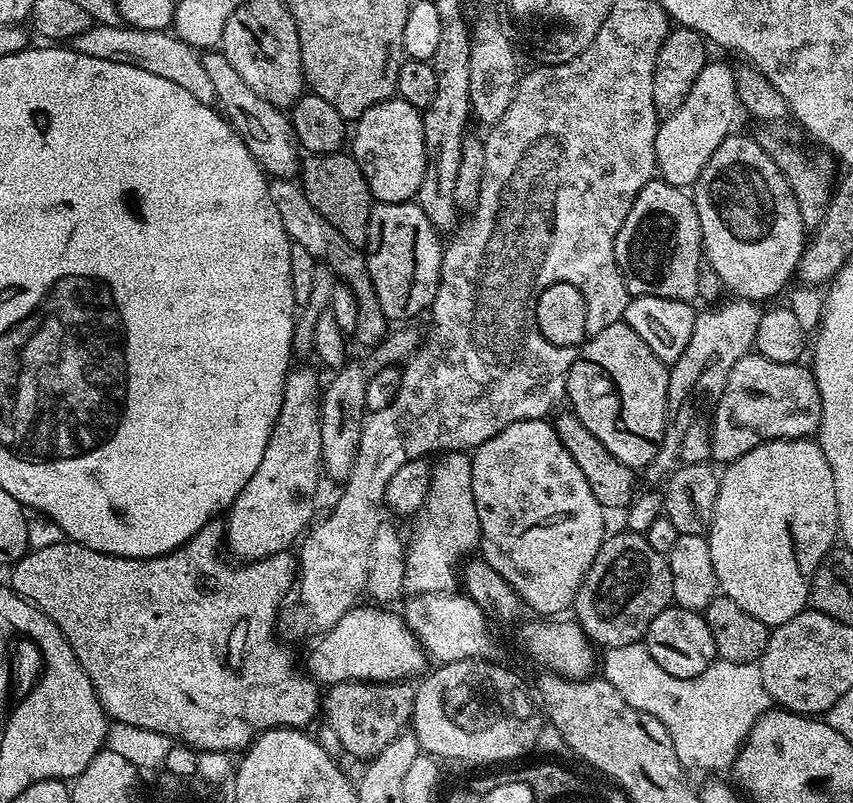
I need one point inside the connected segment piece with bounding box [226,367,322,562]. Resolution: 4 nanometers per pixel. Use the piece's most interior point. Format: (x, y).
(267, 517)

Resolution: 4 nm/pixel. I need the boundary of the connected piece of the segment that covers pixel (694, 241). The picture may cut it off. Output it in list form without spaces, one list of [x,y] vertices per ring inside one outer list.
[[[649,180],[646,186],[642,186],[638,198],[634,198],[634,206],[630,206],[630,214],[626,214],[626,222],[622,222],[622,230],[618,230],[614,246],[616,261],[628,288],[629,297],[657,296],[685,302],[695,301],[702,269],[703,243],[695,199],[685,189],[676,188],[664,180]]]

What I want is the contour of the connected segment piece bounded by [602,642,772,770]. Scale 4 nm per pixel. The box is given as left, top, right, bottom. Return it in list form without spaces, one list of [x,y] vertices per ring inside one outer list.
[[[642,642],[607,649],[603,655],[603,677],[614,686],[615,692],[620,694],[624,701],[629,702],[630,706],[644,713],[653,714],[654,718],[662,722],[664,729],[670,734],[676,760],[686,770],[731,769],[735,765],[740,745],[747,739],[749,730],[756,724],[757,718],[764,715],[772,706],[757,663],[732,663],[718,658],[702,674],[682,679],[675,678],[674,675],[666,673],[666,670],[662,670],[650,655],[647,645]]]

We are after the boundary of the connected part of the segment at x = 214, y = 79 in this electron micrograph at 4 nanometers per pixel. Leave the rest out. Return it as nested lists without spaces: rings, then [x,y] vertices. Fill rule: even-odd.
[[[208,50],[201,55],[203,69],[210,74],[216,104],[222,109],[229,124],[236,129],[242,142],[250,150],[269,177],[292,178],[302,167],[302,149],[296,141],[289,113],[260,97],[246,84],[245,79],[230,66],[220,50]]]

